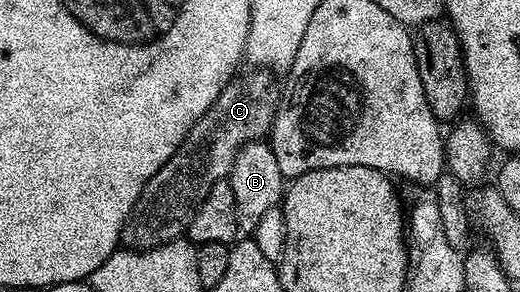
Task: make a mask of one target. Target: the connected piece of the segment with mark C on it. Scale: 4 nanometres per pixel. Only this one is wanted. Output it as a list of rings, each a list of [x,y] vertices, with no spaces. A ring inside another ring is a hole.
[[[251,68],[248,71],[248,74],[240,73],[231,79],[201,120],[193,124],[175,155],[147,181],[123,226],[121,242],[124,247],[152,250],[154,246],[182,239],[209,188],[230,175],[240,148],[270,135],[275,108],[281,97],[280,87],[275,87],[262,69]]]

